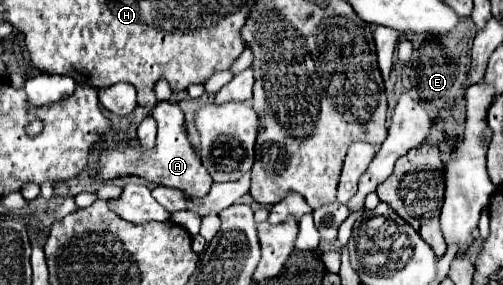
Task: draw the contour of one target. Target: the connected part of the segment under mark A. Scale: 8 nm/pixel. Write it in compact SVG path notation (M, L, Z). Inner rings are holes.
M159 101L153 109L153 117L157 121L155 153L129 153L127 145L117 145L117 153L115 153L115 149L111 149L101 155L99 179L113 179L119 175L139 175L151 183L159 183L165 187L177 187L187 197L205 195L209 191L209 187L213 185L213 179L209 177L207 169L201 165L199 153L191 147L191 143L185 137L183 111L179 109L177 103Z

